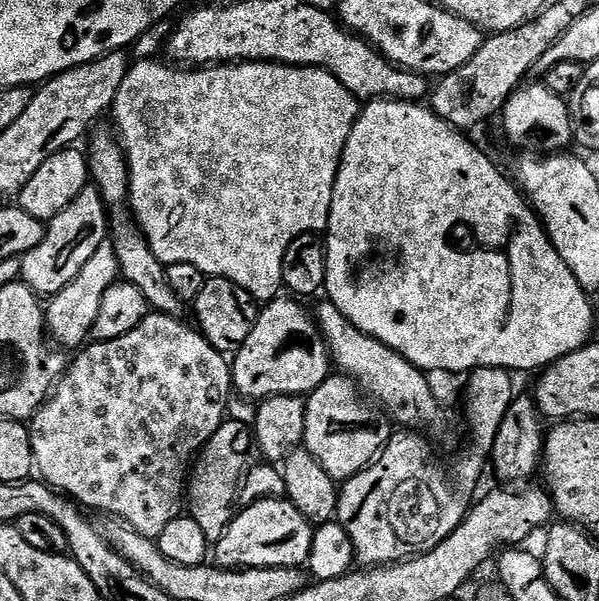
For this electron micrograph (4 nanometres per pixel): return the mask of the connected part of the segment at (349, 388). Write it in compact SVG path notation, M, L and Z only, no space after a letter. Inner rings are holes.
M331 374L316 391L305 397L305 402L304 447L336 481L345 482L363 472L378 459L391 438L391 417L381 407L367 402L362 389L345 374Z

